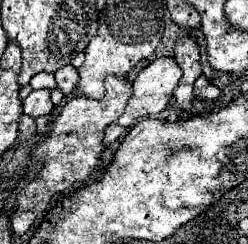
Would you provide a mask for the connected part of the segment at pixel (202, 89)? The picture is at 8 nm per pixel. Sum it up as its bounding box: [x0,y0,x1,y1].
[194,77,220,101]

